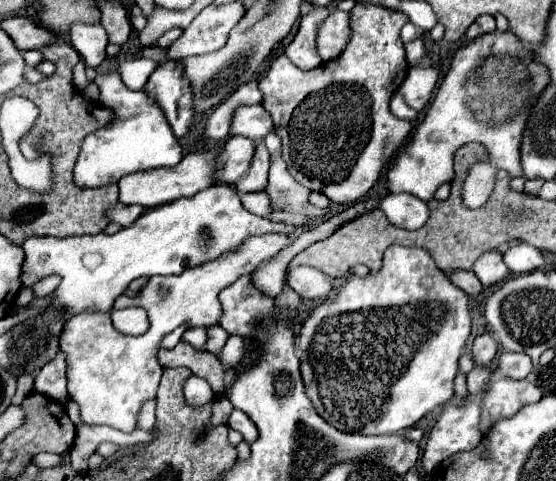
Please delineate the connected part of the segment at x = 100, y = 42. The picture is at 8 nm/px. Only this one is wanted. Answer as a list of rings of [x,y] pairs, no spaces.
[[[73,24],[69,28],[71,46],[83,56],[85,66],[97,68],[105,60],[107,32],[101,24]]]

